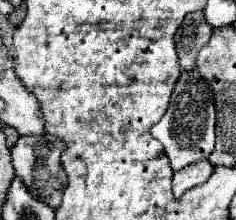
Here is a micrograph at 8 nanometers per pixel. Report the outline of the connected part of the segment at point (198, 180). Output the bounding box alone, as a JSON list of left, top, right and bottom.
[172,160,214,198]

